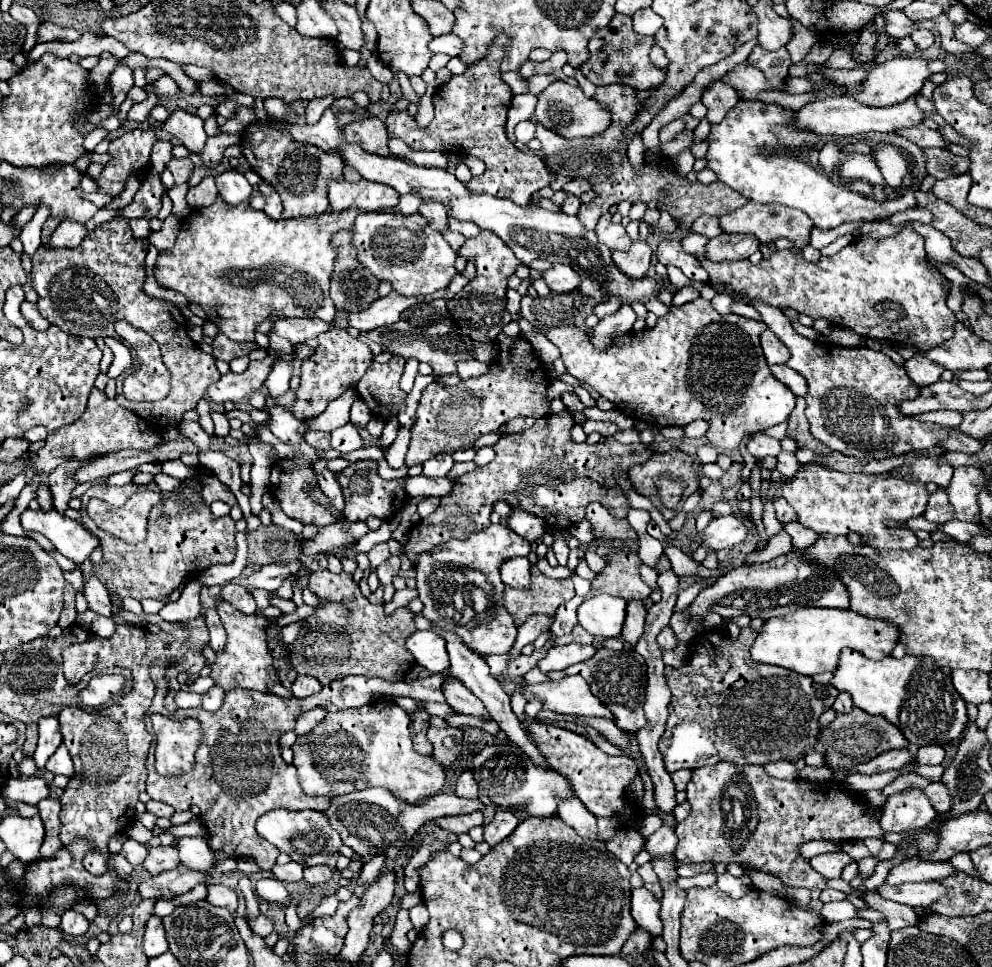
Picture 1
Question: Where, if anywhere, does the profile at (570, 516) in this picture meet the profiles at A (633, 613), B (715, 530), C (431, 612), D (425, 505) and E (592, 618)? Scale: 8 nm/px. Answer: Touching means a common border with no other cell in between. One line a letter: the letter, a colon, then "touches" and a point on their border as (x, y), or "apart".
A: apart
B: apart
C: touches (430, 550)
D: touches (433, 511)
E: apart

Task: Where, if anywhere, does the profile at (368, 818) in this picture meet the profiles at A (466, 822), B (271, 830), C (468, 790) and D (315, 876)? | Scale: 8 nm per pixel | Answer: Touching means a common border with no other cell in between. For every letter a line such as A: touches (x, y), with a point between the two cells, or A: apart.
A: touches (457, 814)
B: touches (332, 827)
C: touches (465, 797)
D: apart

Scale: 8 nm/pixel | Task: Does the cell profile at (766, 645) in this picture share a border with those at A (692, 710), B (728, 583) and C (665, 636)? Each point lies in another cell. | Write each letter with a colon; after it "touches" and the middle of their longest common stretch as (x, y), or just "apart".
A: touches (773, 664)
B: touches (807, 606)
C: apart

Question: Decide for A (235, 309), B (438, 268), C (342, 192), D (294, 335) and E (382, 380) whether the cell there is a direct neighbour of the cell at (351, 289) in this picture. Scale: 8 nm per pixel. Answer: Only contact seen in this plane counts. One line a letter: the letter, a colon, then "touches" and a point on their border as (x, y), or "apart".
A: touches (333, 266)
B: touches (358, 261)
C: apart
D: apart
E: apart

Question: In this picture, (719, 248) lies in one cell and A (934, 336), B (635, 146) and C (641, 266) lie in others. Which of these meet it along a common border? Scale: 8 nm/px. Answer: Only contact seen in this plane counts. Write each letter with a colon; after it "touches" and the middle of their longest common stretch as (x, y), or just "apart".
A: touches (723, 261)
B: apart
C: apart

